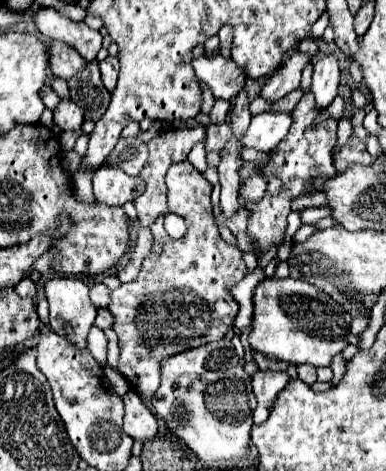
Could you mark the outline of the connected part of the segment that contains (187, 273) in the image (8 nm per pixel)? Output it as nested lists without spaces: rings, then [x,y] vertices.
[[[180,162],[170,166],[166,174],[166,186],[168,186],[168,212],[182,216],[186,220],[188,232],[180,240],[172,240],[162,226],[164,218],[158,218],[150,226],[150,230],[154,234],[154,242],[162,244],[164,248],[162,256],[154,256],[154,254],[148,256],[142,264],[138,278],[130,284],[122,284],[120,288],[116,288],[112,292],[112,302],[108,306],[108,310],[114,314],[112,330],[118,334],[118,340],[120,340],[118,368],[126,376],[128,384],[142,394],[146,404],[150,404],[150,398],[160,384],[160,360],[180,354],[184,350],[220,340],[234,326],[238,304],[230,294],[228,284],[238,284],[248,272],[240,250],[236,246],[226,244],[218,232],[218,226],[214,224],[212,202],[210,202],[212,184],[204,178],[204,174],[198,172],[190,162]]]

